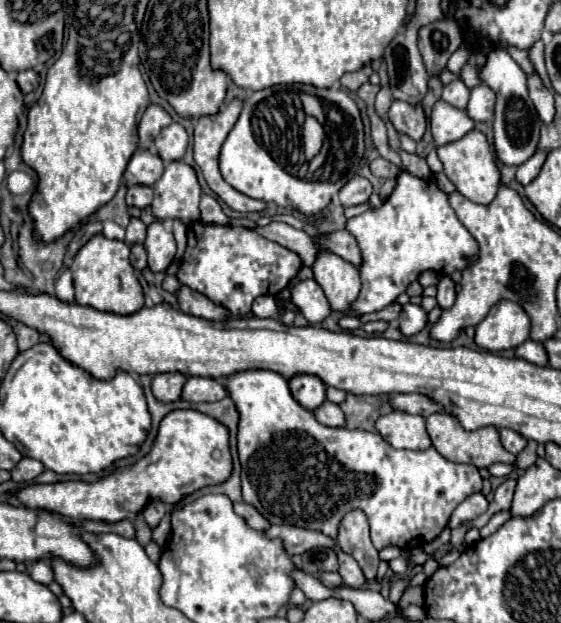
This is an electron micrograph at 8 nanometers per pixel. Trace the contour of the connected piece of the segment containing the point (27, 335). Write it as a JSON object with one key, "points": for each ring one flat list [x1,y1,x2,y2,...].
{"points":[[16,323,16,337,18,337,18,349,26,351,40,341,40,331,36,331,34,327,28,327,24,323]]}

